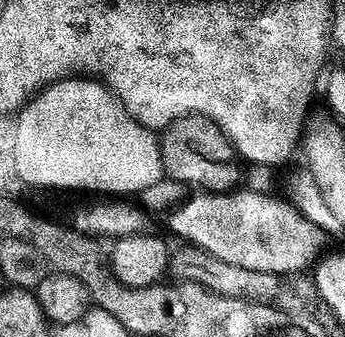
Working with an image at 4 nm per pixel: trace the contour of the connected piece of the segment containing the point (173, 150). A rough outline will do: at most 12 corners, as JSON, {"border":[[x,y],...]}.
{"border":[[200,113],[161,133],[166,176],[234,190],[235,144]]}

